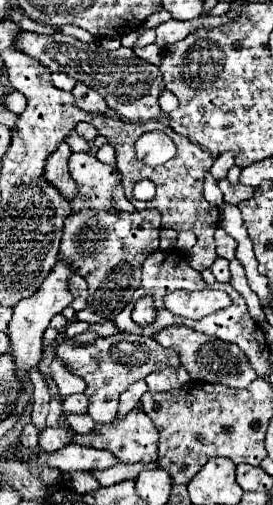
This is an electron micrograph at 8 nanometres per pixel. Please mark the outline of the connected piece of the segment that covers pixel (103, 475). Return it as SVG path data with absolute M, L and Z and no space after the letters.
M117 464L117 466L111 466L107 470L95 470L91 474L97 476L97 482L101 486L111 486L111 484L117 484L125 478L137 478L137 474L141 470L147 470L147 468L157 468L157 464Z

